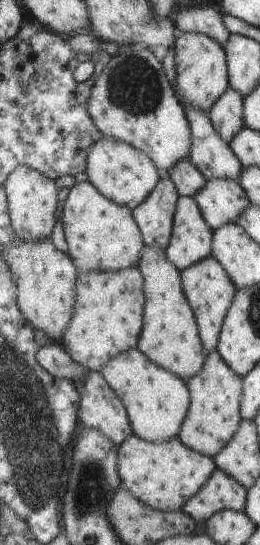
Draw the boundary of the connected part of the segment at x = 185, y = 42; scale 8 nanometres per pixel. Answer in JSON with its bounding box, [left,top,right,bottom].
[173,32,230,113]

